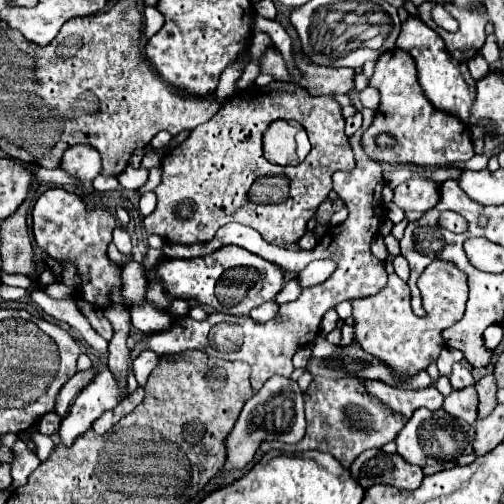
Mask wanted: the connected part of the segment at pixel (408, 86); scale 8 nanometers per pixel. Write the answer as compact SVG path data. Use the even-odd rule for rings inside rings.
M402 49L384 51L376 63L370 87L378 89L382 95L374 123L362 137L364 151L372 159L390 165L414 163L420 167L448 167L454 161L468 161L474 155L470 127L464 125L458 117L436 109L426 99L416 77L416 63L410 53ZM380 133L388 133L396 139L396 143L392 147L378 147L376 139Z

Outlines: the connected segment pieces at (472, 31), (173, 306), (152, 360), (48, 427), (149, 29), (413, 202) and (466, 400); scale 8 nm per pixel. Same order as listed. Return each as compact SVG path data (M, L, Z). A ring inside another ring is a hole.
M422 3L418 5L416 9L420 9L420 19L430 25L446 43L446 49L460 61L468 61L472 59L484 45L484 39L486 39L486 33L484 33L484 27L488 23L488 15L486 13L476 13L476 11L470 11L470 9L462 9L462 7L456 7L454 3L446 3L444 7L454 15L454 19L458 21L460 29L456 33L448 33L444 29L440 29L432 17L430 17L430 11L432 11L434 3Z
M175 298L171 301L168 312L180 317L183 315L188 315L189 309L188 301Z
M144 351L134 359L132 371L134 371L134 377L138 381L138 387L146 385L146 379L152 373L152 369L156 367L156 363L158 363L158 355L154 355L154 351Z
M55 412L45 414L38 423L38 432L51 436L59 431L62 418Z
M146 7L144 9L144 35L152 37L156 35L164 25L164 15L156 7Z
M412 177L394 189L394 203L404 211L428 211L440 201L440 185L430 179Z
M474 385L464 387L464 389L454 389L444 399L444 411L458 419L474 423L478 419L478 395L476 395Z

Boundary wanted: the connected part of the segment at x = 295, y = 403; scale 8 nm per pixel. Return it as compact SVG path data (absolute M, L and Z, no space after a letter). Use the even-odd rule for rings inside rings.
M286 377L268 379L268 383L246 401L234 429L226 437L226 465L222 473L234 473L244 469L256 455L256 449L262 441L284 441L284 443L298 443L304 437L306 421L304 421L304 401L302 391L296 381Z

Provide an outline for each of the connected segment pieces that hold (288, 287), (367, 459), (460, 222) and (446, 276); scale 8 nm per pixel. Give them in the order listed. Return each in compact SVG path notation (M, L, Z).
M290 279L290 281L284 283L280 295L278 295L274 301L276 301L278 305L282 305L282 303L286 303L286 301L294 301L294 299L300 295L300 291L302 291L302 287L298 285L298 281L296 281L296 279Z
M370 449L358 455L350 465L350 473L364 489L376 483L386 483L396 489L414 491L424 479L422 467L414 467L406 463L398 453L390 455L382 449Z
M444 211L440 215L440 225L452 233L464 233L466 231L466 219L462 219L458 213Z
M438 259L438 267L442 267L444 285L452 285L452 307L444 303L444 309L430 311L430 315L426 313L426 317L416 317L410 307L410 297L408 297L410 289L396 273L392 273L388 277L386 287L382 287L382 291L378 291L378 295L352 301L354 341L358 341L358 345L366 353L370 353L370 355L378 357L378 361L386 363L386 367L390 367L392 375L398 379L416 375L416 371L424 371L432 361L436 361L440 351L444 349L442 331L446 327L454 325L456 321L460 321L464 315L464 305L468 299L466 275L462 271L458 271L452 263L446 263L442 259Z

